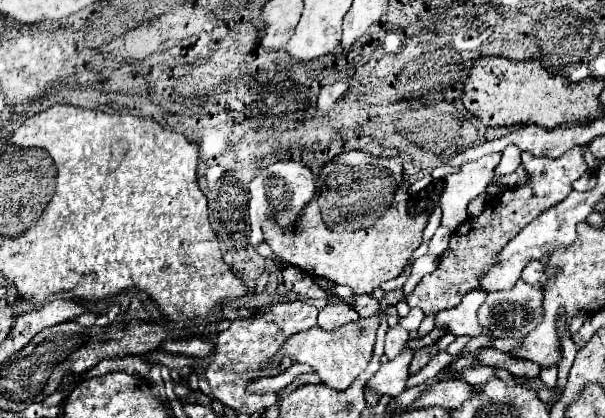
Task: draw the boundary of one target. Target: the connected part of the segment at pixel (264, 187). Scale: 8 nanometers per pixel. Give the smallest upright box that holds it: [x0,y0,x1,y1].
[250,160,314,246]

